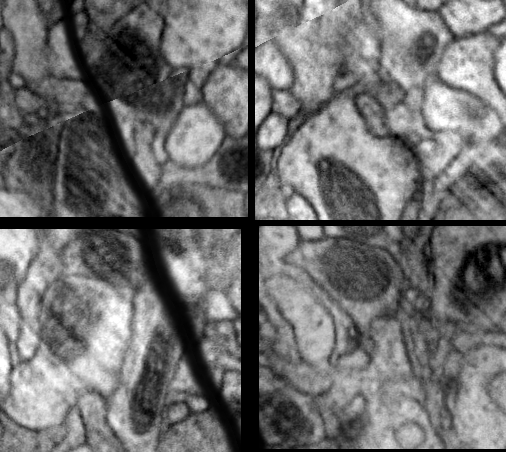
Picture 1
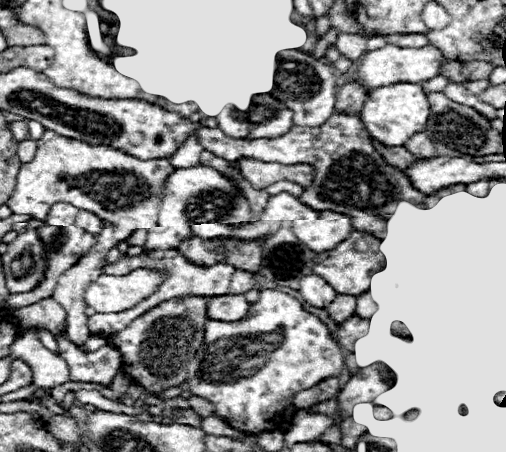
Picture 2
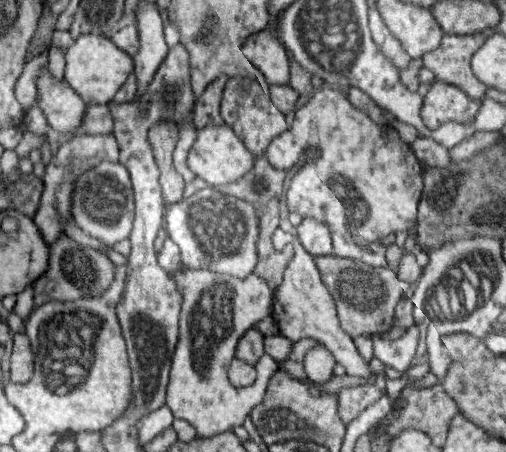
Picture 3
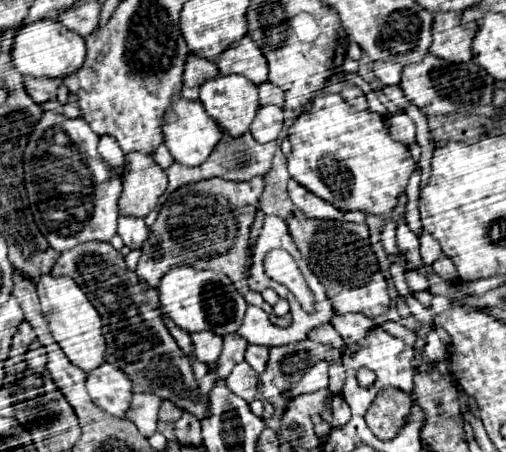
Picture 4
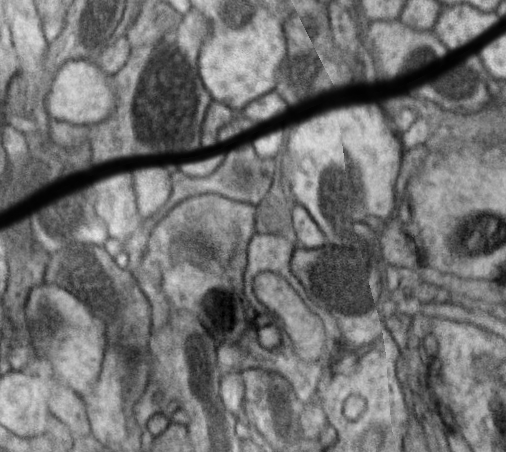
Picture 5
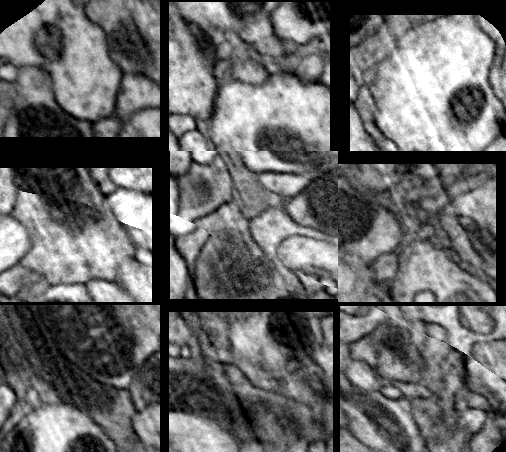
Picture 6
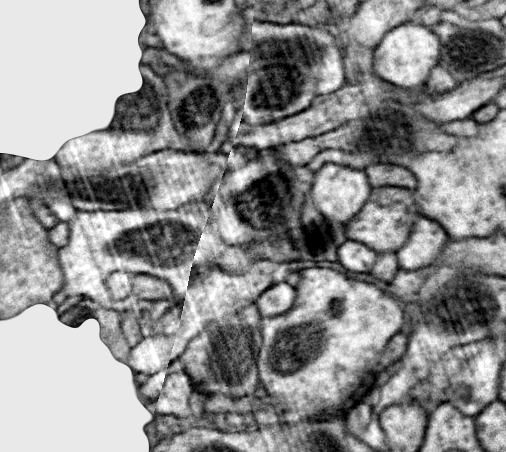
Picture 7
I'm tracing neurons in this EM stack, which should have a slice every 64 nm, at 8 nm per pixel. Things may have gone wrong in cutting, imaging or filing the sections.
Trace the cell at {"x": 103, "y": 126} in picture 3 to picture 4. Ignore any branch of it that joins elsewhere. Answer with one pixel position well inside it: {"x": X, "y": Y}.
{"x": 42, "y": 90}

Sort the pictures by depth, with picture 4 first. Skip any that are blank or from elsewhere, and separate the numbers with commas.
4, 6, 5, 1, 2, 7, 3

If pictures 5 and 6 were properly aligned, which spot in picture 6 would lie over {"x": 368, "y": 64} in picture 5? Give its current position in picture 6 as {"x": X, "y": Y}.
{"x": 199, "y": 19}

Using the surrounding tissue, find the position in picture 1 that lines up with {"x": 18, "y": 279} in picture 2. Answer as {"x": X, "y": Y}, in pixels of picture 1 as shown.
{"x": 309, "y": 431}

